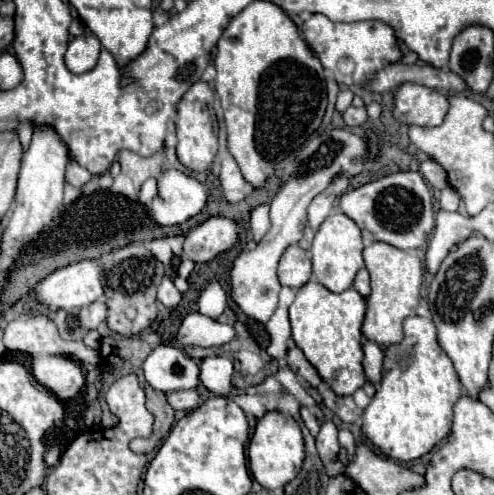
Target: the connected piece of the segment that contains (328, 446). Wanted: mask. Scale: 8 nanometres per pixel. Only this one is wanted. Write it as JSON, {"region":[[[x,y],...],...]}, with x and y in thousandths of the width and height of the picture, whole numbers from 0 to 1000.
{"region":[[[654,853],[650,873],[642,877],[642,913],[658,941],[666,966],[698,954],[698,937],[686,925],[686,893],[682,893],[682,861],[674,853]]]}

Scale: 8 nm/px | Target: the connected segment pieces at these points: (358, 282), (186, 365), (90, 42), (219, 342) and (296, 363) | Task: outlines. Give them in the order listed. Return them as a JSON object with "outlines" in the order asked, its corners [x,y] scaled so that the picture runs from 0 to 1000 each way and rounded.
{"outlines":[[[[731,541],[727,549],[723,549],[723,558],[719,558],[719,570],[715,570],[715,582],[731,594],[731,598],[747,598],[751,588],[749,578],[749,558],[747,549],[743,549],[743,541]]],[[[322,695],[310,703],[289,735],[298,772],[326,792],[383,788],[403,772],[403,739],[370,707],[346,695]]],[[[188,69],[156,73],[140,85],[140,97],[132,105],[132,129],[144,145],[168,149],[196,129],[200,101],[204,101],[204,85],[196,81],[196,73]]],[[[387,630],[370,651],[358,671],[358,687],[370,699],[451,699],[468,691],[476,679],[472,659],[447,655],[407,630]]],[[[593,703],[593,707],[585,707],[581,711],[581,735],[585,735],[585,743],[597,752],[597,756],[605,756],[617,772],[626,772],[634,784],[642,784],[654,768],[646,764],[646,756],[642,756],[642,747],[626,735],[626,727],[613,719],[613,711],[605,707],[605,703]]]]}

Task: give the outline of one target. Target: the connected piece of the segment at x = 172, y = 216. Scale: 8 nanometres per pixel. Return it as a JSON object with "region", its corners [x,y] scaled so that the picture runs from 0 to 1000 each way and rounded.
{"region":[[[330,343],[318,360],[322,392],[310,400],[302,428],[322,457],[370,453],[399,436],[419,408],[419,380],[366,343]]]}

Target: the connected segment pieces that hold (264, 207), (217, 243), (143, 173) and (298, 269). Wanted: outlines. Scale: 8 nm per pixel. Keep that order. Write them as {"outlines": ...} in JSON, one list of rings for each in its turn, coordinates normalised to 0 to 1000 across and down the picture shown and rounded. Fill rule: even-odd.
{"outlines":[[[[528,412],[508,424],[508,465],[516,489],[524,489],[545,465],[545,412]]],[[[431,436],[395,457],[370,493],[370,521],[391,529],[423,529],[447,509],[464,505],[480,489],[480,453],[472,444],[447,448],[447,436]]],[[[245,307],[241,311],[241,331],[245,331],[245,347],[257,352],[269,368],[273,380],[285,376],[285,368],[294,368],[298,360],[314,360],[326,347],[326,315],[330,307],[318,307],[318,315],[306,319],[285,319],[273,307]]],[[[585,497],[565,525],[565,570],[585,582],[605,582],[630,566],[630,521],[605,497]]]]}

